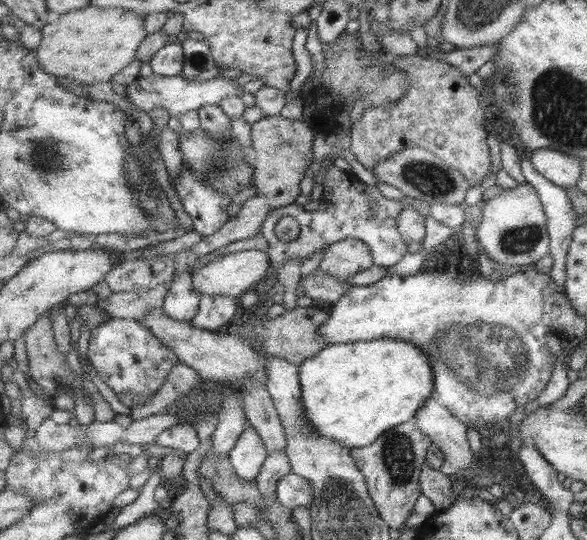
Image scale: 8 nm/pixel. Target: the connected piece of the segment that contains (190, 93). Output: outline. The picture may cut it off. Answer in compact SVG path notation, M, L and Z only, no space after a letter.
M154 73L147 77L138 77L126 86L125 92L127 92L126 97L145 113L152 112L153 108L165 108L171 116L179 117L188 110L198 110L211 104L220 105L229 96L242 96L246 93L243 85L238 85L232 80L216 76L208 81L197 82L186 79L183 75L162 76Z

